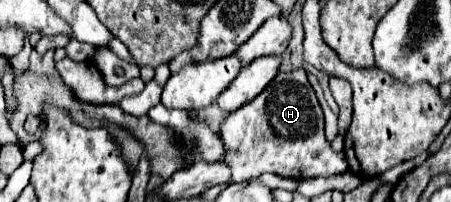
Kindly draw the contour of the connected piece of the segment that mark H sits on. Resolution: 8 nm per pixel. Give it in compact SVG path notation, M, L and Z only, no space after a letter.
M293 69L289 73L279 71L277 77L263 89L263 93L257 95L257 99L229 113L229 117L223 121L219 129L219 135L227 147L225 163L231 167L232 182L247 182L267 171L281 175L281 177L307 179L307 177L319 177L319 175L337 175L349 169L345 155L335 153L331 145L325 141L323 111L321 111L321 105L315 97L311 83L307 81L305 69Z

